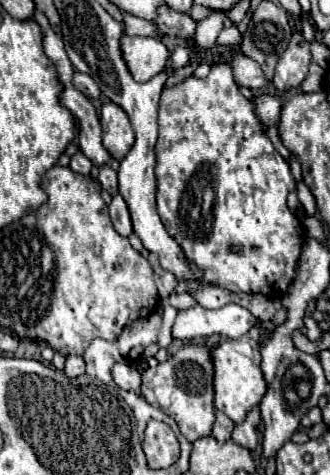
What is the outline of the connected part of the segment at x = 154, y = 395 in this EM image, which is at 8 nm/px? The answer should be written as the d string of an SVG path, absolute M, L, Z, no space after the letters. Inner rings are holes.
M189 343L183 345L173 357L157 367L149 367L143 373L141 395L153 405L167 413L177 421L181 433L189 443L211 435L211 427L215 423L215 405L213 405L213 363L211 363L211 347L209 343Z

